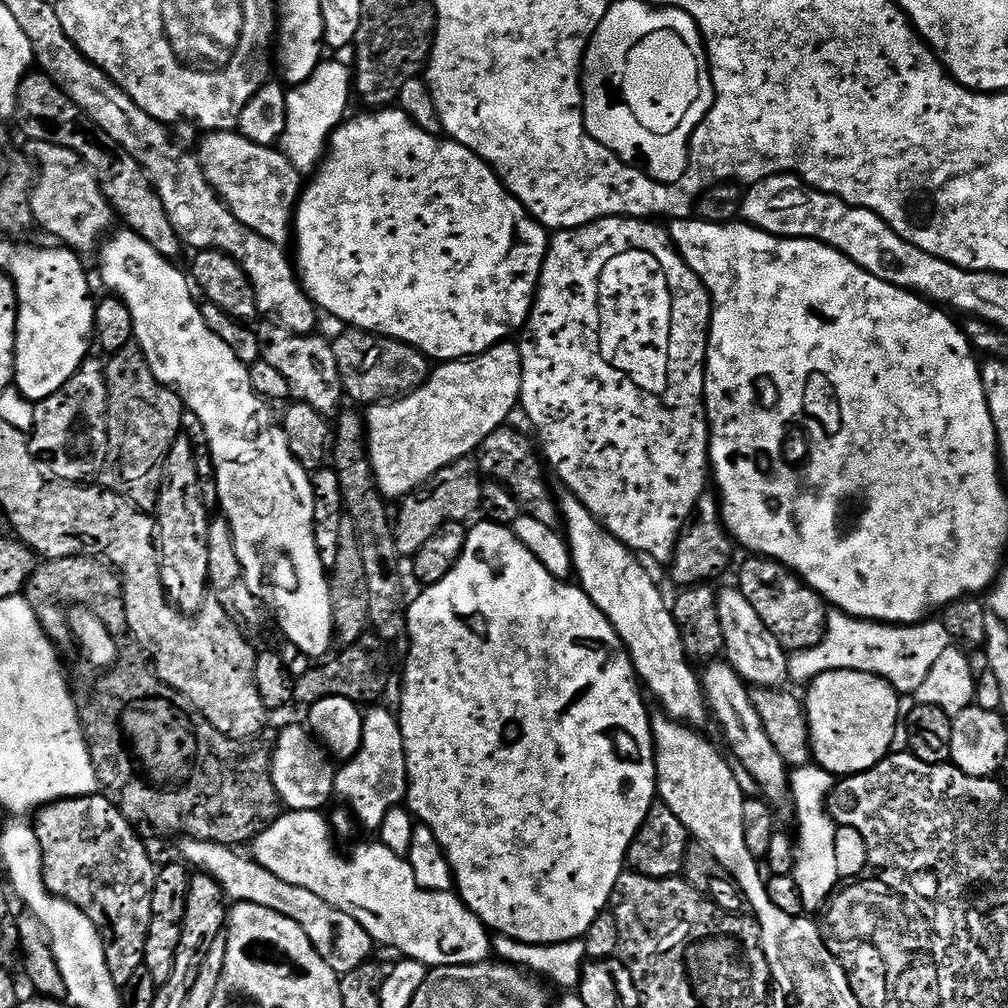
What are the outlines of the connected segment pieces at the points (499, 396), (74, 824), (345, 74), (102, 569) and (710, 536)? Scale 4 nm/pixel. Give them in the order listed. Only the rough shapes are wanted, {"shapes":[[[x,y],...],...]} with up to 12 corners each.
{"shapes":[[[515,343],[433,367],[366,413],[366,457],[403,498],[517,411]],[[104,794],[46,804],[46,886],[98,927],[117,986],[144,966],[158,864]],[[328,58],[289,87],[284,157],[308,174],[349,115],[354,76]],[[101,557],[39,563],[26,595],[52,641],[67,606],[124,615],[122,576]],[[711,491],[698,498],[670,561],[681,589],[732,564],[734,541]]]}

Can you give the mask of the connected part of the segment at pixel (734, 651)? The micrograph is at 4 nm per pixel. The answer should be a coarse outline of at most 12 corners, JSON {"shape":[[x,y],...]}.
{"shape":[[739,587],[720,588],[724,656],[745,684],[789,683],[789,653]]}

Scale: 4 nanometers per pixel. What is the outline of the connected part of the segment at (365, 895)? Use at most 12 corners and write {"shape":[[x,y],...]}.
{"shape":[[323,811],[251,855],[430,970],[482,964],[488,929],[381,842],[348,857]]}

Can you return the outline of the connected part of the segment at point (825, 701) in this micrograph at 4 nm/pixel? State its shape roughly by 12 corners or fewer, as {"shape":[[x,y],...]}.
{"shape":[[834,670],[807,685],[812,760],[834,778],[893,751],[901,693]]}

